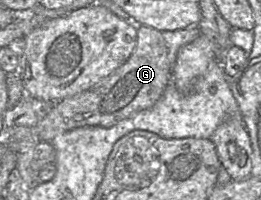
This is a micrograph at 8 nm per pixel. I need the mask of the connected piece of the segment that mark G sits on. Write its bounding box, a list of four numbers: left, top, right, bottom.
[33,25,172,142]

